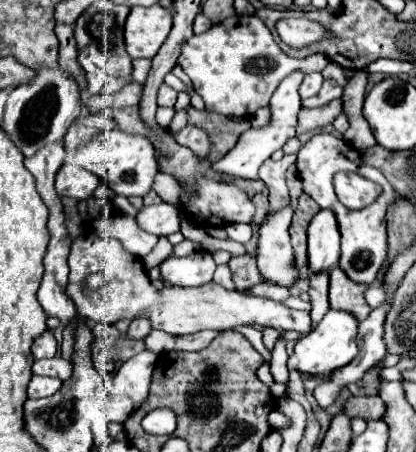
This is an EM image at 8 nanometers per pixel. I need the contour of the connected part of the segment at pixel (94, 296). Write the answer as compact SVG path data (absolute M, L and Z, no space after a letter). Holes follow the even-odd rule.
M84 233L74 239L68 255L70 279L66 293L74 301L78 313L84 319L92 319L96 323L114 325L122 319L136 319L144 317L150 321L152 329L160 329L170 335L190 335L204 329L232 329L236 325L260 325L260 327L274 327L278 331L298 331L306 335L310 331L310 315L308 311L294 311L284 307L278 301L262 299L262 297L248 297L240 291L228 291L218 283L208 283L202 287L164 287L154 289L146 269L140 267L142 261L132 257L128 251L122 249L120 241L116 239L102 239L96 233ZM90 273L104 273L106 283L100 291L86 289L86 277Z

